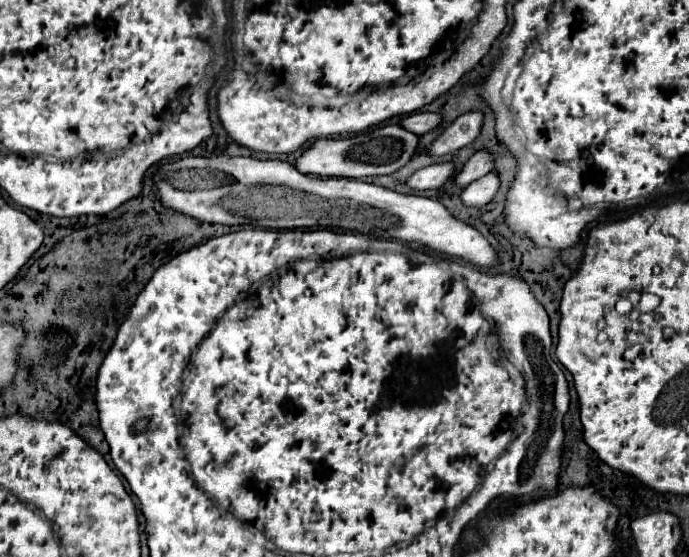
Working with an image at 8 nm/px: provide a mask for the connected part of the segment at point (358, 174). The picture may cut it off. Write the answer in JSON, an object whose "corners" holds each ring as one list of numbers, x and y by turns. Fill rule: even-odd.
{"corners":[[399,124,379,126,365,134,341,138,341,140,317,140,297,160,297,170,315,176,337,176,337,178,369,178,393,174,403,168,419,148,419,136,405,130]]}

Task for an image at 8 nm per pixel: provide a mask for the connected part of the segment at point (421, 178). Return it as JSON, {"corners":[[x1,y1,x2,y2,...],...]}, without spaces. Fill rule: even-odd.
{"corners":[[439,162,439,164,431,164,427,168,417,170,407,184,413,190,431,190,431,188,441,188,451,176,455,174,455,164,453,162]]}

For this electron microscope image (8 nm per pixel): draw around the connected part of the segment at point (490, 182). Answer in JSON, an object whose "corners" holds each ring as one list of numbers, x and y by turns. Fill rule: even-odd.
{"corners":[[489,172,487,176,471,182,469,186,465,186,461,200,467,206,485,206,487,202,493,200,493,196,499,190,499,174,497,172]]}

